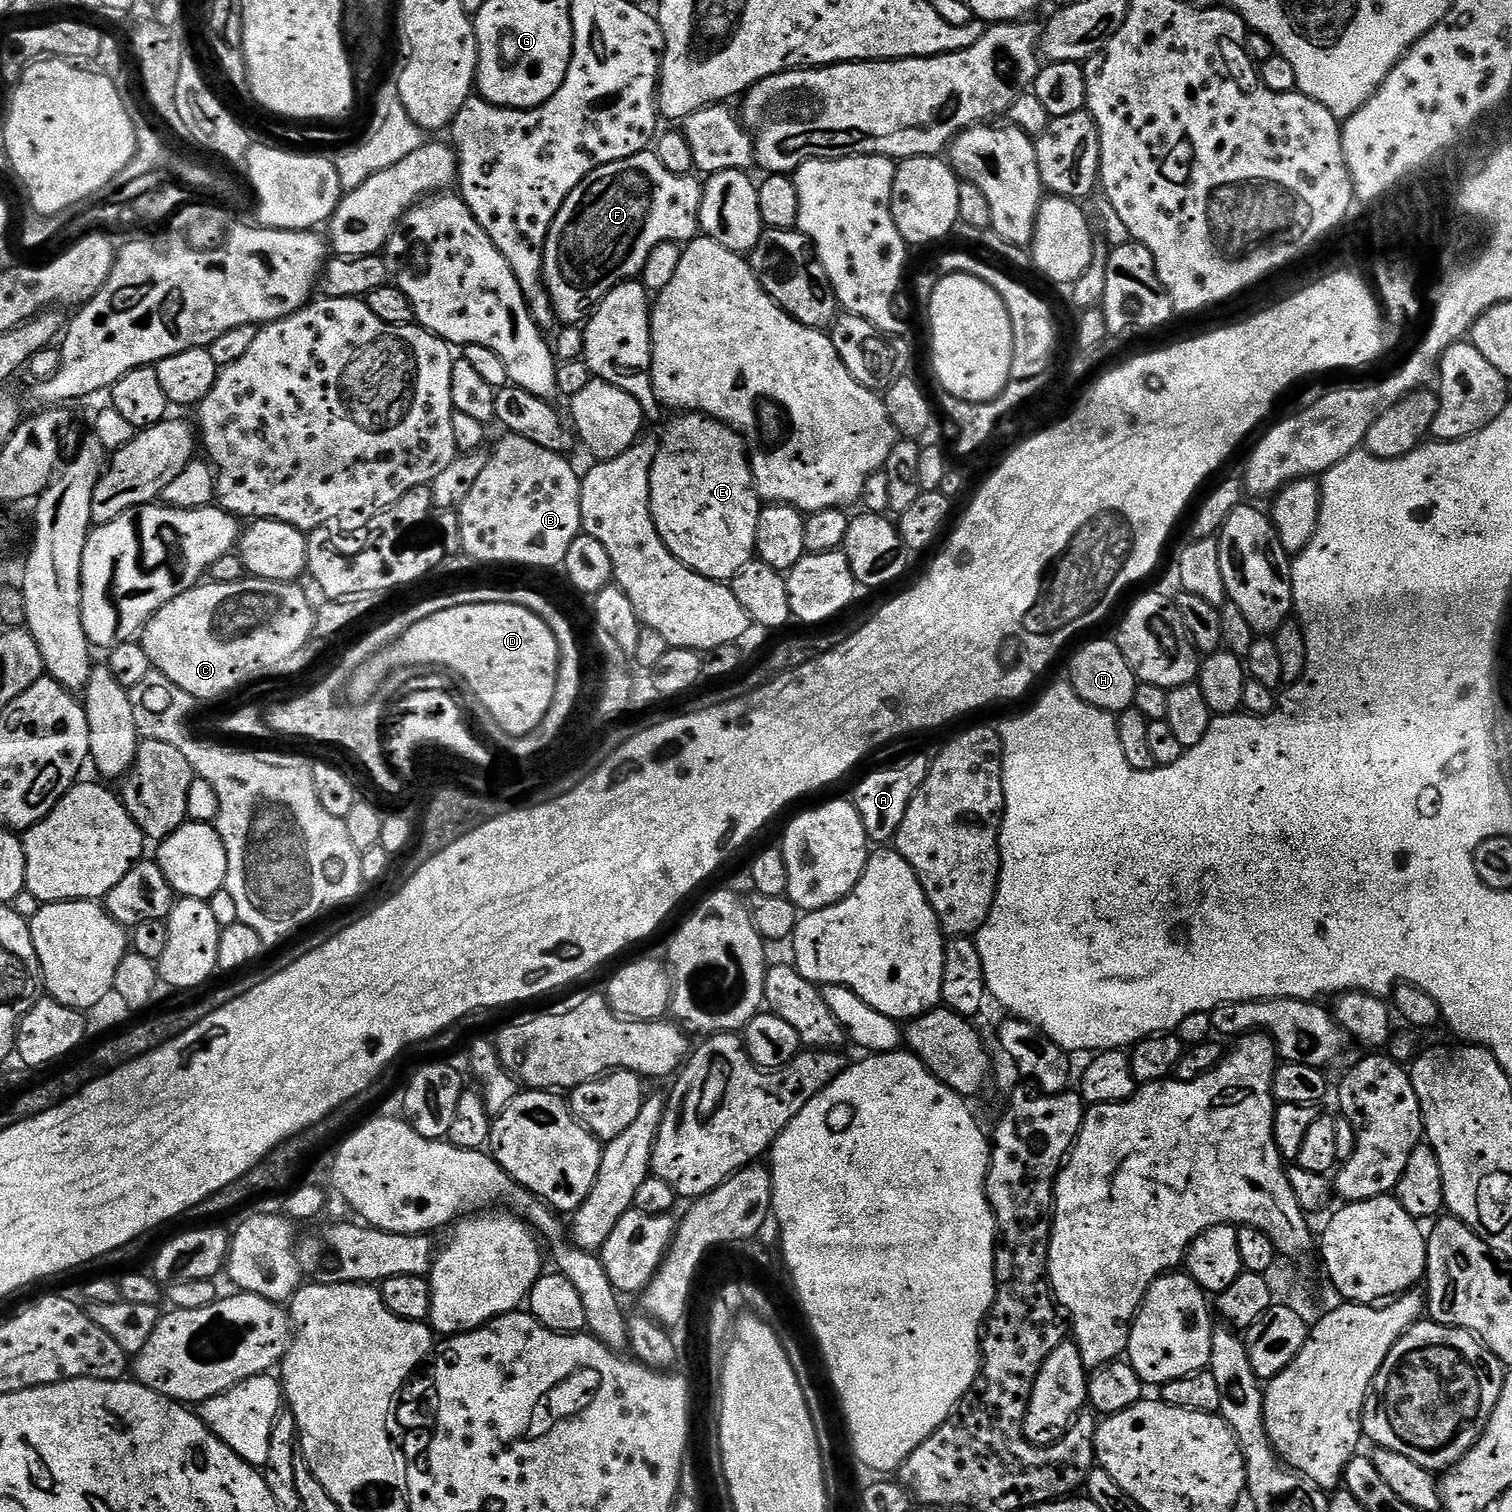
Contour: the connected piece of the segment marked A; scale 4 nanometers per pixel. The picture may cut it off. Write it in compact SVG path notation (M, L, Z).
M926 755L912 756L893 768L880 768L872 772L856 788L854 803L862 818L862 826L866 830L869 841L876 846L888 846L895 841L898 830L902 826L902 818L906 818L906 810L914 798L914 794L926 782L926 774L930 760Z

